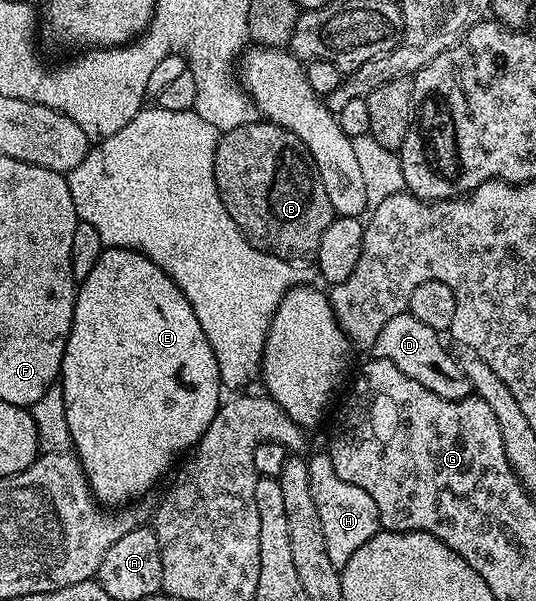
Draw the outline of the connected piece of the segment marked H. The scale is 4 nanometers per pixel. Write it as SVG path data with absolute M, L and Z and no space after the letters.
M327 453L311 455L308 458L308 471L310 472L310 496L314 496L314 508L318 508L318 520L322 520L322 532L326 536L326 550L330 552L330 560L334 564L343 568L370 540L375 534L380 533L382 527L380 524L380 513L378 504L374 504L374 496L358 484L350 484L334 472L334 464L328 458Z

